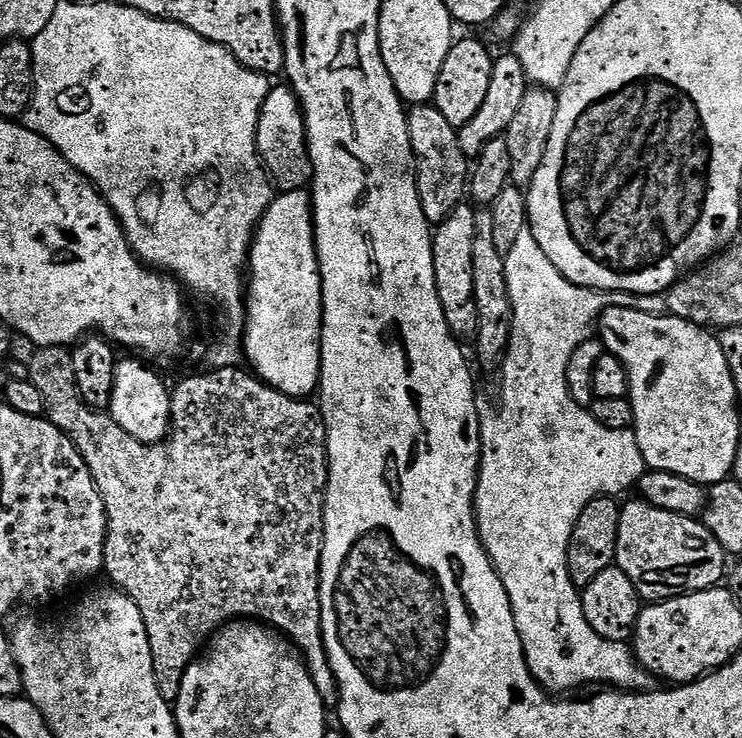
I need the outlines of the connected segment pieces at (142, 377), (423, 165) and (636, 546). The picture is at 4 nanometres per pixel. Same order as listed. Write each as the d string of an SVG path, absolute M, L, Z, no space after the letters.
M124 360L112 369L112 400L107 411L112 420L143 444L159 444L170 431L170 406L172 397L169 385L164 385L148 368L143 368L136 360Z
M431 103L422 104L413 107L407 113L408 117L408 137L410 138L411 163L414 165L414 175L416 177L416 189L418 190L418 198L422 204L422 214L428 220L429 225L435 226L444 220L466 196L466 157L460 149L457 129L452 128L446 118L442 118L442 114Z
M643 498L635 499L620 508L614 564L631 578L641 597L652 602L668 600L681 590L701 592L715 588L725 579L724 547L699 519L658 510L658 506Z

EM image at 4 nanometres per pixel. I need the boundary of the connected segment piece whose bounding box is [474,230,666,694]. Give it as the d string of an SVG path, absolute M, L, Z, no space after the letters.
M524 231L518 234L518 239L514 241L514 246L510 246L510 250L504 256L504 273L506 274L506 286L508 287L508 297L512 303L512 333L508 339L508 351L506 355L499 361L500 368L500 397L496 400L496 405L491 408L490 405L481 403L478 411L480 413L480 473L476 476L476 498L474 501L474 511L476 513L476 531L480 533L480 541L483 542L484 548L488 552L488 557L492 559L492 564L496 568L496 573L500 576L502 586L506 590L506 594L510 600L512 613L514 614L514 622L516 623L515 635L520 641L520 645L524 651L524 661L528 664L528 670L541 688L552 694L564 694L567 688L576 688L579 684L588 684L584 686L611 686L621 690L644 690L649 687L648 680L650 676L647 671L641 669L633 649L627 643L618 640L607 640L598 634L594 634L594 630L590 630L590 626L586 622L586 618L580 609L580 598L578 595L577 585L572 583L568 577L567 557L568 542L572 527L576 524L577 517L580 516L584 507L590 501L603 497L607 494L609 497L619 497L619 492L624 491L631 483L632 485L639 481L640 477L646 471L646 465L642 458L642 450L638 450L638 442L636 441L635 431L627 428L607 428L599 424L593 418L591 411L587 407L584 408L575 400L573 391L567 386L567 365L576 349L585 343L588 327L597 323L598 317L604 311L607 303L612 306L622 308L637 307L641 312L651 312L660 314L665 311L666 300L663 295L658 296L630 296L627 292L609 292L605 293L595 288L583 288L574 282L570 282L557 271L556 267L544 254L542 248L538 246L533 239L531 231Z

